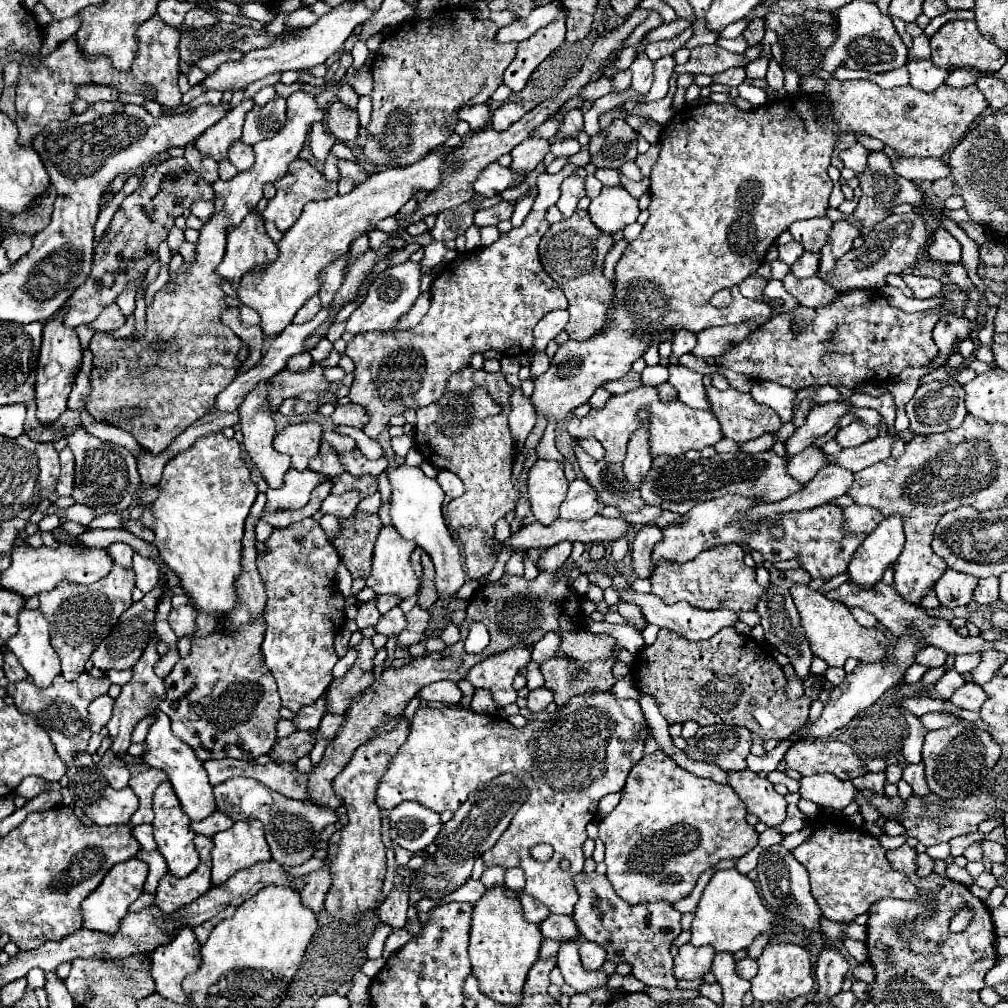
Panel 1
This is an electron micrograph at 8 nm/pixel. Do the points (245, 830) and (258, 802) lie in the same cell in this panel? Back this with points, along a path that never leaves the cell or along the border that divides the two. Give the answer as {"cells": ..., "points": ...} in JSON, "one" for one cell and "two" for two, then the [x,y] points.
{"cells":"two","points":[[233,822],[248,819],[260,820],[262,822],[262,825],[264,826],[265,838],[268,842],[271,851],[271,858]]}

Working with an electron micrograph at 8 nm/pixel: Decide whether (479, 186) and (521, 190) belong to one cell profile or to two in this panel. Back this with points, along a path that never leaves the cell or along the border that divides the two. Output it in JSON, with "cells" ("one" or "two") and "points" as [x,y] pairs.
{"cells":"two","points":[[499,195],[507,188],[515,187],[520,182],[525,181]]}

